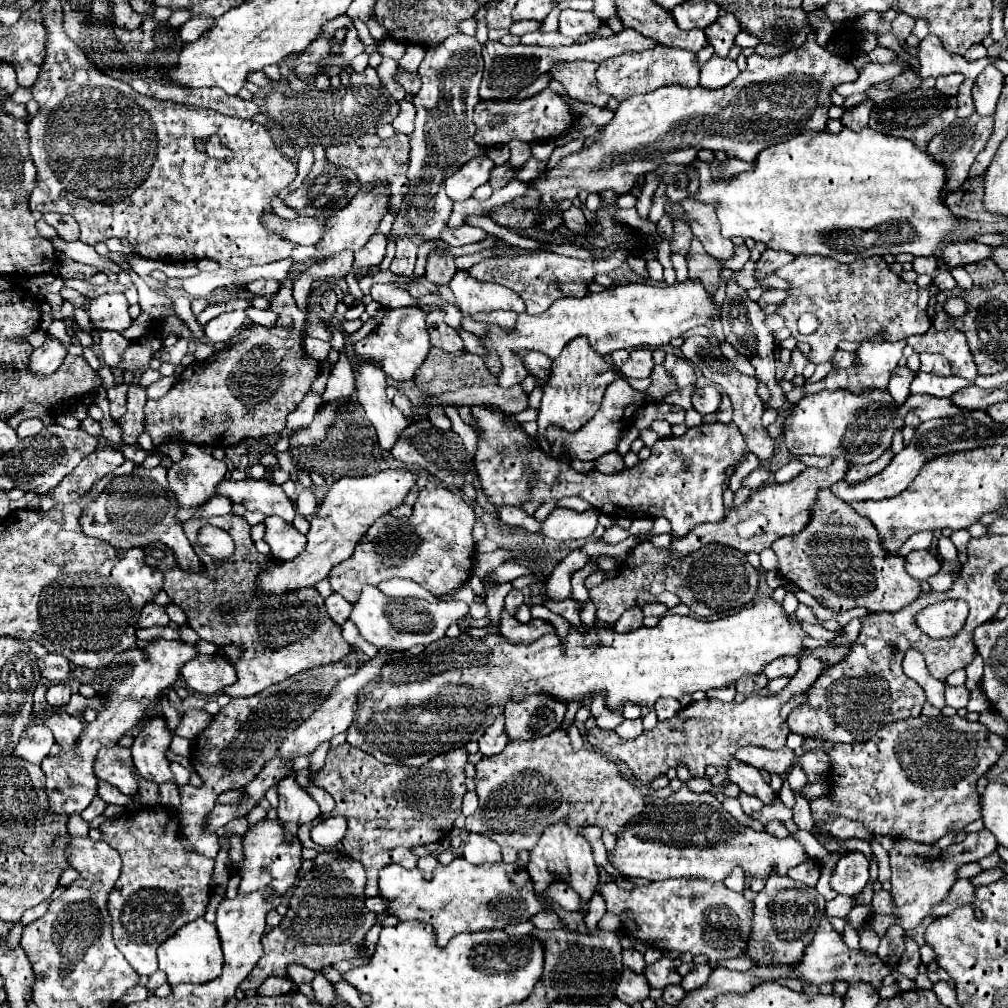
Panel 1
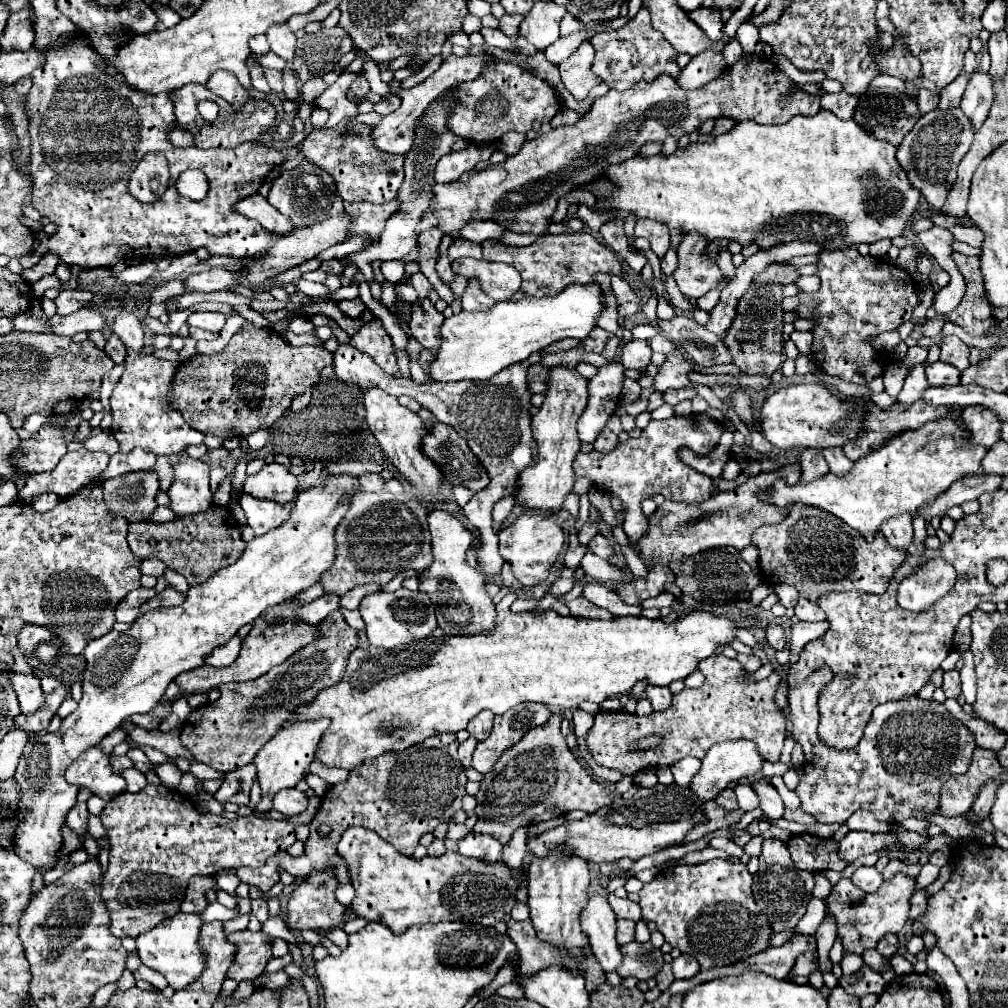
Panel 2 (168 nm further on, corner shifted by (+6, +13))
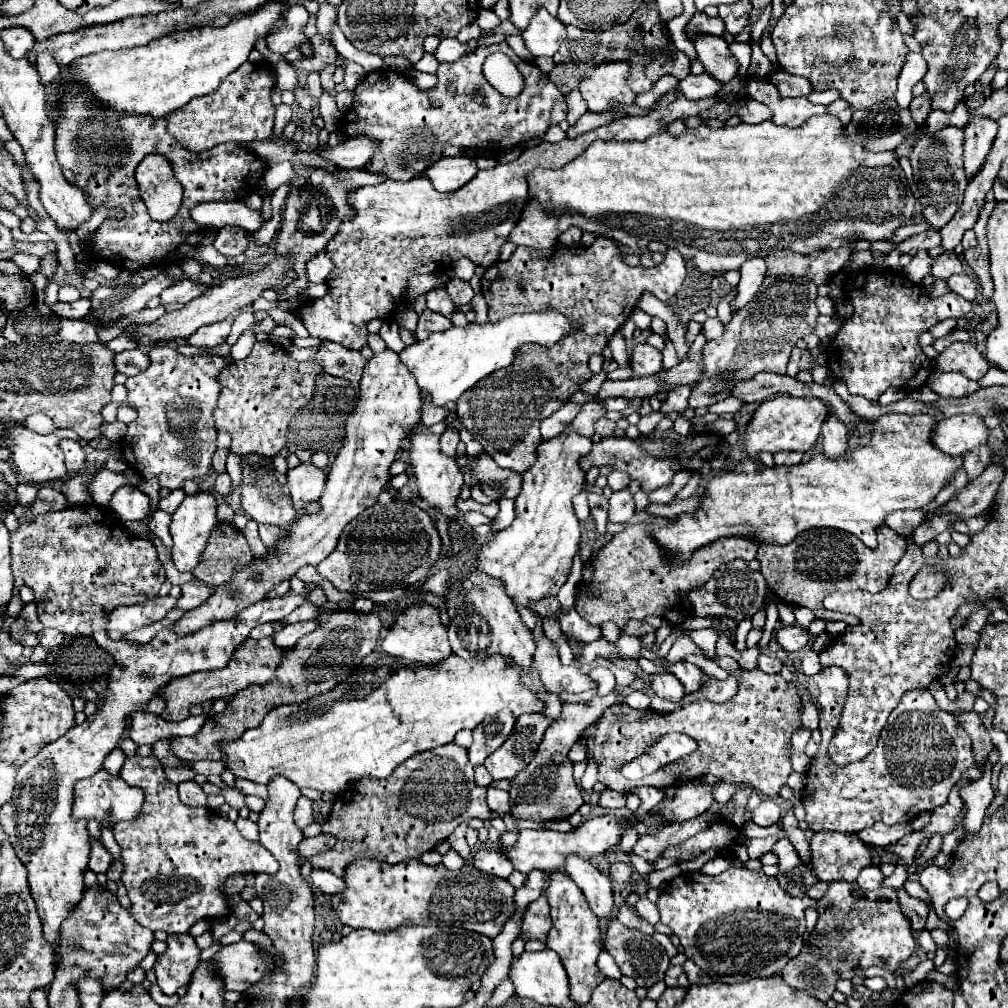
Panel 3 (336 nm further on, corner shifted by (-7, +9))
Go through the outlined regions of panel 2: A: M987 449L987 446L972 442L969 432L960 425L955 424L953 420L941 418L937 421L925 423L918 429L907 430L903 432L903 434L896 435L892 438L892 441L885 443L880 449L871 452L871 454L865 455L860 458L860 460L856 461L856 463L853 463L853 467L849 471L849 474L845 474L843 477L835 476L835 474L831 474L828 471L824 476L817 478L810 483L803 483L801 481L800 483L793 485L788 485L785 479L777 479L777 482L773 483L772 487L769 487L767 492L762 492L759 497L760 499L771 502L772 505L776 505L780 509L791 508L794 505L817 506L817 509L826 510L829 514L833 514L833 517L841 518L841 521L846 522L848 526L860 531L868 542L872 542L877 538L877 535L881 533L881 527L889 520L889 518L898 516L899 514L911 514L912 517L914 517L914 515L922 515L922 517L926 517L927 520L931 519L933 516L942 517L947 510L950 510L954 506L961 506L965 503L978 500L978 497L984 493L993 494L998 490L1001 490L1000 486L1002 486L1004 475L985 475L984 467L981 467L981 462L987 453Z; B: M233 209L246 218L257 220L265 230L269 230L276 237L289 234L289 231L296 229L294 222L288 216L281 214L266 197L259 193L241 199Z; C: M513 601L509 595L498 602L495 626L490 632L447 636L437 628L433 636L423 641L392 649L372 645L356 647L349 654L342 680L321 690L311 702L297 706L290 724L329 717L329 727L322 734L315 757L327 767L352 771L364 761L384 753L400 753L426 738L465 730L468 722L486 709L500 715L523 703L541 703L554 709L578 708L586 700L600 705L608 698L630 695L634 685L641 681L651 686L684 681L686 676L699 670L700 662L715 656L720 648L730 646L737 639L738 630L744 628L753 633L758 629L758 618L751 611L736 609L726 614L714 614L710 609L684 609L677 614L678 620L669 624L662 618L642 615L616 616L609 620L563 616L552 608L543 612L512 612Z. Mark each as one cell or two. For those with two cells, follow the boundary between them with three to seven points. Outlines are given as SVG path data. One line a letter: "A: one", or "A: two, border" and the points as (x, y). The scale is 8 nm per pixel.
A: two, border (984, 475), (977, 474), (961, 477), (929, 504), (925, 504), (918, 511), (919, 514)
B: one
C: one

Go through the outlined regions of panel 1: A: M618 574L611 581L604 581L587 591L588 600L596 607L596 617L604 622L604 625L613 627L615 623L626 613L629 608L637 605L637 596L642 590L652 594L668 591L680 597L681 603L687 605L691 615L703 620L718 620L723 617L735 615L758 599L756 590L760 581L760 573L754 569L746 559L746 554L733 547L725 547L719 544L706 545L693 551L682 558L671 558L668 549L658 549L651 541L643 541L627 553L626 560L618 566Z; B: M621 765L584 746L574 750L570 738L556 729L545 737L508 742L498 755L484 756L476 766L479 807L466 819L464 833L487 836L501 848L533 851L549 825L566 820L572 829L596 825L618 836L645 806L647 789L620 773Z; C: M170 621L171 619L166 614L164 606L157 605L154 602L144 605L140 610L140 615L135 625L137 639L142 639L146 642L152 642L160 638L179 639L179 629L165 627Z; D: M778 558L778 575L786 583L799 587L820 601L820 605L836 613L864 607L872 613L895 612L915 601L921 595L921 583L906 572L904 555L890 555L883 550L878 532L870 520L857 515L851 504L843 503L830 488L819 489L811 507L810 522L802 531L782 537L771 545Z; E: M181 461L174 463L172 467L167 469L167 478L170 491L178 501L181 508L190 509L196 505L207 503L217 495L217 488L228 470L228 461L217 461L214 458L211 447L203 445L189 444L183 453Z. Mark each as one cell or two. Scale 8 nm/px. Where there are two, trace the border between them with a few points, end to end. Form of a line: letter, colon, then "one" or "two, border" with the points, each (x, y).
A: one
B: one
C: two, border (164, 626), (158, 624), (140, 627), (135, 630)
D: one
E: one

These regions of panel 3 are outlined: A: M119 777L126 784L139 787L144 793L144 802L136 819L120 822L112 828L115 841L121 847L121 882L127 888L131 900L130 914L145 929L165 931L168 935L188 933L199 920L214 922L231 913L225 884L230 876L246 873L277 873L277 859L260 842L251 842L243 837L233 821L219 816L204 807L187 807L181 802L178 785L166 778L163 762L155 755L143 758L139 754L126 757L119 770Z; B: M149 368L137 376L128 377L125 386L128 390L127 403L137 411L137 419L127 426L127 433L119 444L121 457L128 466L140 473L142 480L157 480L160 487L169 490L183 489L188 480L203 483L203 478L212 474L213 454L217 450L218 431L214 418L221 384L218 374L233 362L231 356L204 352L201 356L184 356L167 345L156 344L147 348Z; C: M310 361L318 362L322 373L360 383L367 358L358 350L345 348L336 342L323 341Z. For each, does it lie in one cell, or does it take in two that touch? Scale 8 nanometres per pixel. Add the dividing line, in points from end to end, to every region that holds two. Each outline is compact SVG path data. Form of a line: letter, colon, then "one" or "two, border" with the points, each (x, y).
A: one
B: one
C: one

